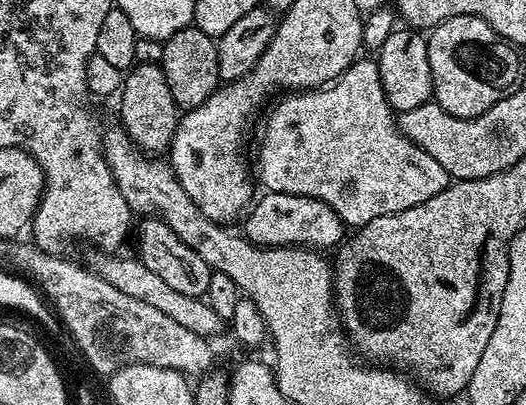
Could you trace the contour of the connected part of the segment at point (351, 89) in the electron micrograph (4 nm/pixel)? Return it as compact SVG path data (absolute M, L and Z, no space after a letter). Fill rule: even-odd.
M358 59L350 65L346 73L342 73L336 81L329 82L328 85L321 86L320 89L311 89L308 91L289 91L284 94L282 101L277 101L273 105L273 110L265 117L265 130L261 133L261 146L257 149L257 161L255 157L255 173L265 184L264 188L271 192L289 192L291 195L313 196L315 199L322 200L331 207L332 211L338 215L339 219L346 226L360 227L371 223L371 219L379 219L379 215L391 215L395 211L407 211L407 207L419 207L419 203L427 203L431 195L439 195L439 191L448 189L451 184L451 178L443 167L427 151L423 151L411 139L407 139L405 134L399 128L398 118L395 111L387 103L383 83L379 79L379 67L376 60Z

